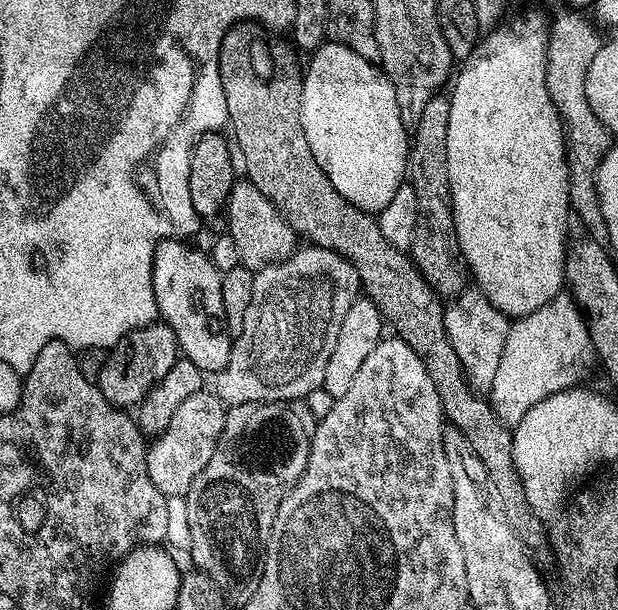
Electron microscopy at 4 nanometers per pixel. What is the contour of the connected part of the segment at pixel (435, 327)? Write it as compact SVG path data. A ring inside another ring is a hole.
M237 23L226 31L220 44L220 78L222 91L226 95L228 125L230 130L232 129L231 136L234 138L239 160L240 157L244 160L244 169L248 172L245 173L247 180L252 181L254 187L258 187L258 191L262 191L262 195L266 195L266 199L274 203L274 207L278 207L286 223L294 227L297 238L304 240L305 237L308 245L317 245L342 255L351 263L354 271L358 271L363 296L369 297L374 307L378 307L391 332L401 337L410 347L414 347L414 355L422 359L426 373L430 375L438 391L438 399L444 408L447 424L466 437L466 443L470 443L474 455L478 455L482 467L486 467L490 483L494 483L494 491L498 491L498 499L502 499L506 519L510 519L524 548L529 551L547 550L549 543L545 522L528 510L522 481L514 467L512 429L502 424L491 404L468 385L462 371L462 363L458 363L458 355L455 354L454 347L450 347L450 339L446 335L445 306L440 294L432 290L430 283L426 283L411 256L405 250L394 247L394 243L388 242L386 235L382 235L382 227L373 214L354 207L349 201L342 199L338 191L334 191L334 183L326 179L322 167L318 167L314 155L310 155L310 143L306 143L306 135L302 131L300 108L304 79L301 62L300 65L296 62L297 50L287 40L271 41L263 35L268 36L262 32L261 26L255 23Z

